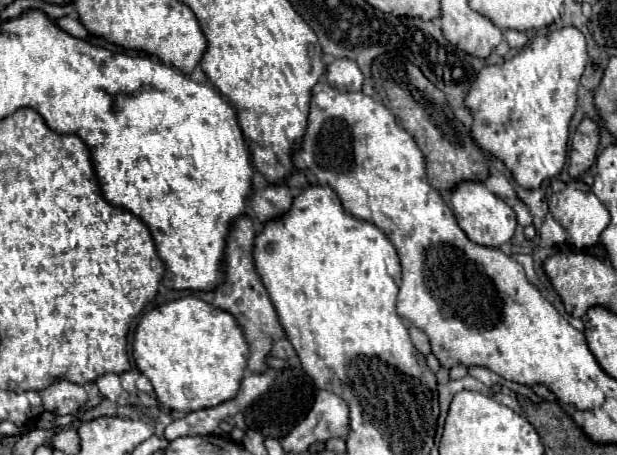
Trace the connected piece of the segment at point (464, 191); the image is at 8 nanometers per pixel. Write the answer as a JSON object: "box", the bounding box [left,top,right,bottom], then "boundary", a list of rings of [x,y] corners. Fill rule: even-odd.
{"box":[451,181,515,247],"boundary":[[[461,181],[451,189],[451,203],[453,203],[453,213],[459,223],[459,227],[465,231],[465,235],[485,247],[501,247],[507,243],[513,233],[515,233],[515,213],[513,209],[493,195],[481,181]]]}

